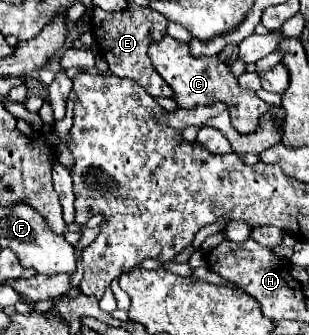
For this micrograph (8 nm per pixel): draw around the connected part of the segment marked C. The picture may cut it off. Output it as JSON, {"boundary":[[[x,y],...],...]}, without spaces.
{"boundary":[[[164,35],[162,41],[154,41],[148,49],[148,55],[152,59],[154,69],[174,89],[172,99],[186,109],[192,109],[196,105],[214,105],[214,103],[222,101],[228,105],[230,117],[232,117],[232,127],[238,133],[252,133],[258,127],[260,115],[264,115],[268,111],[278,119],[278,123],[282,123],[282,119],[284,119],[282,107],[270,107],[262,99],[258,99],[254,91],[240,89],[236,77],[230,75],[228,65],[220,63],[216,55],[214,57],[192,57],[188,51],[188,45],[170,35]]]}

